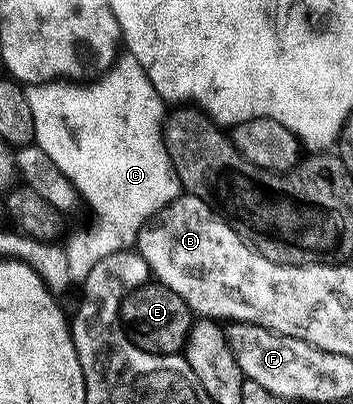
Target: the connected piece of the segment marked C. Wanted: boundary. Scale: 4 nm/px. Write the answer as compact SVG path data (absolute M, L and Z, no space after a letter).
M124 53L103 74L93 79L96 79L93 83L88 83L89 81L51 81L37 83L27 88L30 113L34 113L35 146L41 147L46 153L46 157L50 157L50 161L54 161L54 165L58 165L62 169L62 173L66 173L69 181L75 185L79 196L88 201L97 217L100 218L100 235L87 235L86 232L80 231L72 240L69 238L64 247L70 265L70 277L73 284L76 285L83 284L85 277L90 273L90 269L94 265L98 265L98 261L102 261L102 257L110 257L110 253L129 250L135 244L136 234L140 232L140 228L155 217L163 207L174 202L177 195L181 194L182 191L180 179L177 177L175 169L172 168L172 159L168 155L168 150L164 144L164 121L166 118L164 107L166 108L166 103L154 89L150 77L142 69L142 65L132 55Z

